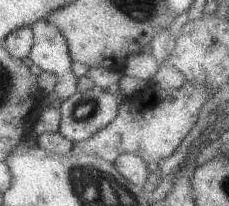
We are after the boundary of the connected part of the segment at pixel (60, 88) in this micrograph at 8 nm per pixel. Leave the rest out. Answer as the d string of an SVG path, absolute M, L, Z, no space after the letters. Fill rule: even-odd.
M47 19L37 20L30 27L33 43L27 57L41 71L56 76L54 90L48 96L54 101L54 106L58 106L59 102L77 91L78 80L70 69L73 60L69 57L67 44L60 30Z

